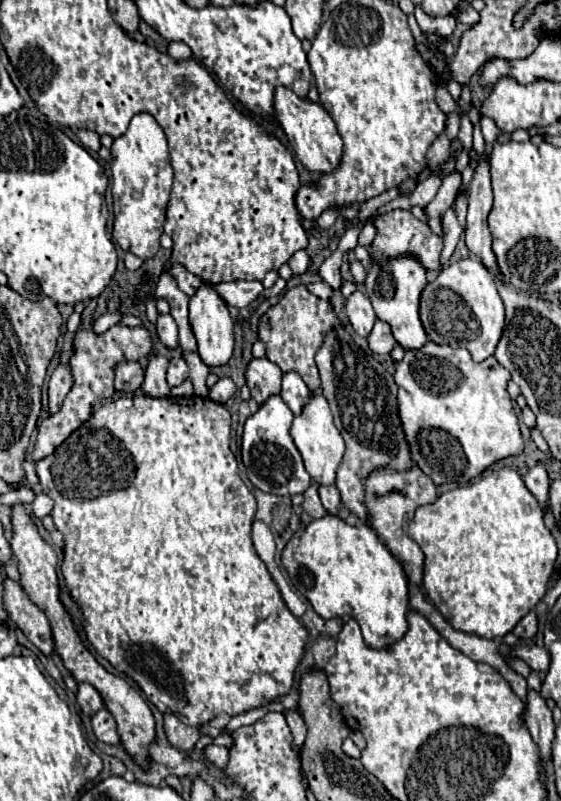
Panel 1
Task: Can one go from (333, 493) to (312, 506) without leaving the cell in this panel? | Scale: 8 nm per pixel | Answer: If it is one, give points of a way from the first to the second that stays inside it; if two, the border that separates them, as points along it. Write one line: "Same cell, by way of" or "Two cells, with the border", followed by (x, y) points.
Two cells, with the border (318, 485), (317, 490), (320, 499), (322, 500), (323, 506), (327, 509), (328, 513)

